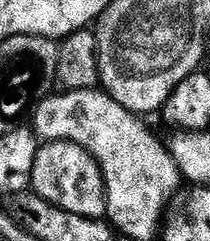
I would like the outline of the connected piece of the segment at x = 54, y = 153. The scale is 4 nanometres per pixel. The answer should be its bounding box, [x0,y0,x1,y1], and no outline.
[31,142,108,220]

